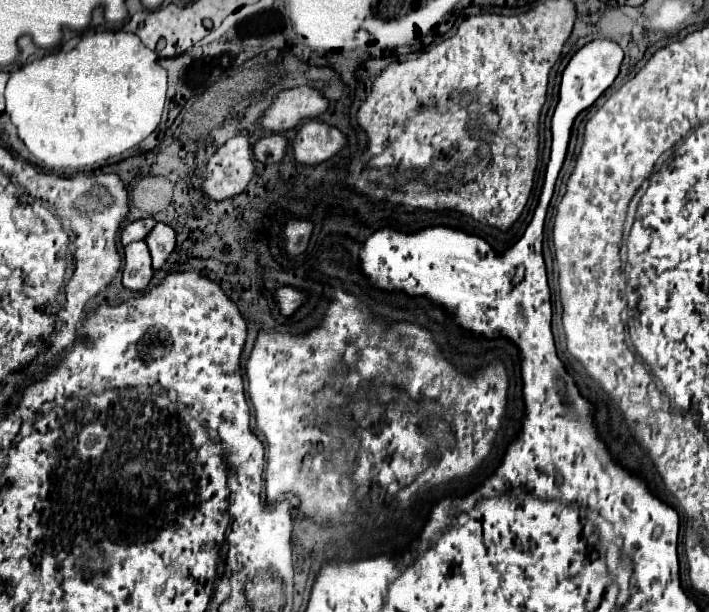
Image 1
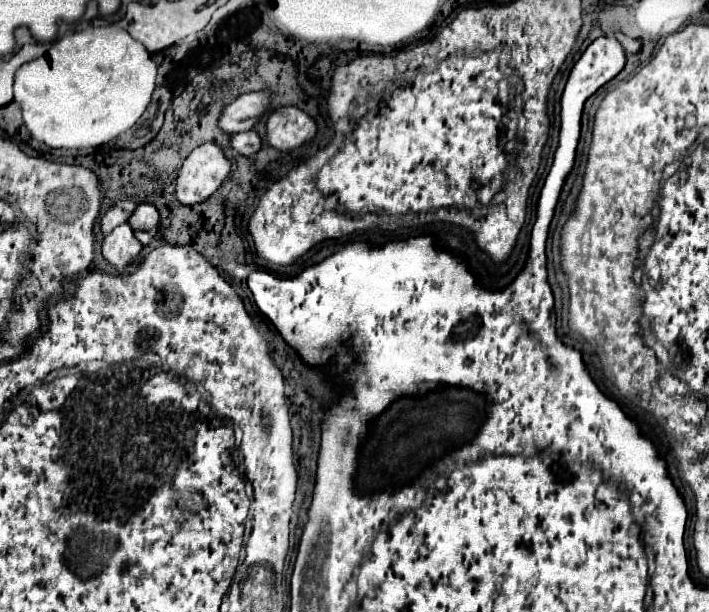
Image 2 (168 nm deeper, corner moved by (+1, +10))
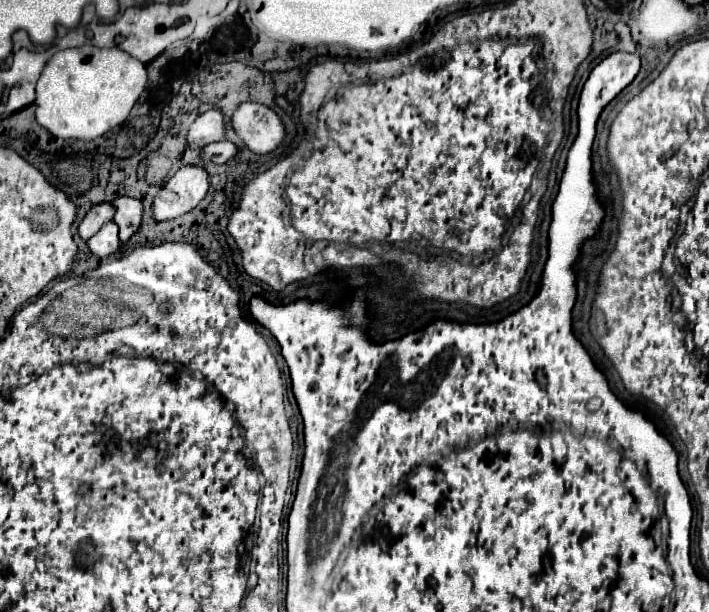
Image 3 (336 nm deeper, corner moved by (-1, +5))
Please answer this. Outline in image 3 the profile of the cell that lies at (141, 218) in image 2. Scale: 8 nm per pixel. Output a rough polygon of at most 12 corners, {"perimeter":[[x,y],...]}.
{"perimeter":[[120,196],[112,222],[126,242],[140,228],[142,202]]}

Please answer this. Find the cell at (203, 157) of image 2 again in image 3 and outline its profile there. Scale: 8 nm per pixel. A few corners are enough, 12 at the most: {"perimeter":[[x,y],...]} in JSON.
{"perimeter":[[182,166],[152,200],[156,222],[190,212],[208,172]]}

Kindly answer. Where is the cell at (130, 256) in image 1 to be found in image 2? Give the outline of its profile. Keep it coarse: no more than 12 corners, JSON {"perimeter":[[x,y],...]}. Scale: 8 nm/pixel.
{"perimeter":[[128,223],[108,233],[104,259],[118,273],[128,273],[142,243]]}

